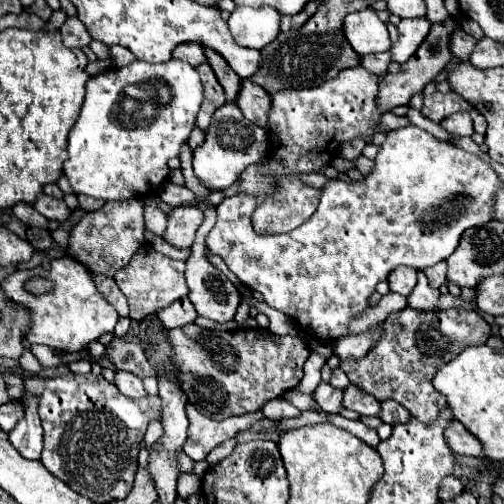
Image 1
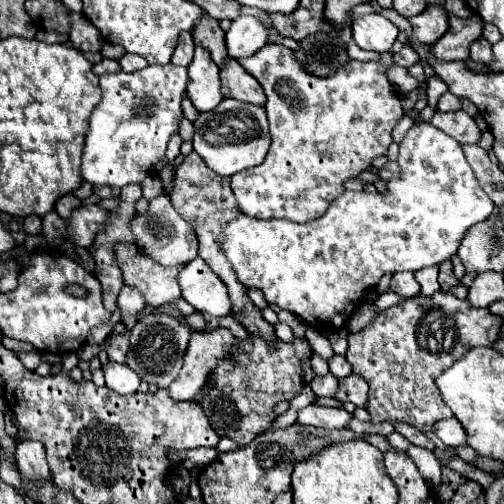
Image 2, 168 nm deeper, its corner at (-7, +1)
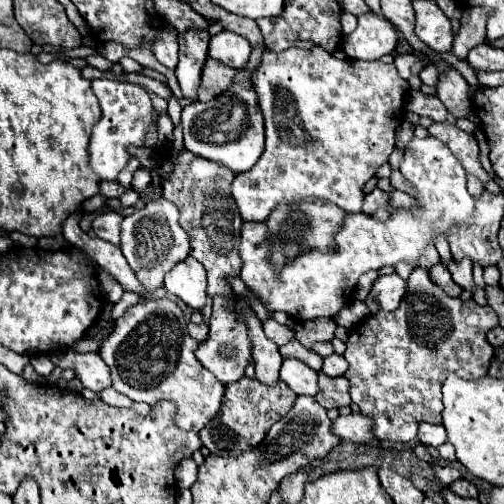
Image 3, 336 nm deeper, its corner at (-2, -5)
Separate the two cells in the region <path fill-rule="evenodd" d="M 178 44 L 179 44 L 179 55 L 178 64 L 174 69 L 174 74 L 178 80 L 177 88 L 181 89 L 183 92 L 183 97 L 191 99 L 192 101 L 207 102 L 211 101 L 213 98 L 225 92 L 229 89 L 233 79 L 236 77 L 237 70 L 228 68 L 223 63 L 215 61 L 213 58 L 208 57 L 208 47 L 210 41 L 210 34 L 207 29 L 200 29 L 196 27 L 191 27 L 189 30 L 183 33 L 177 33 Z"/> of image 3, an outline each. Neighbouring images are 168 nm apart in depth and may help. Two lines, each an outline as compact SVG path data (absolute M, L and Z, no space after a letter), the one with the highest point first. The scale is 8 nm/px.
M191 27L189 30L186 30L186 32L177 33L177 36L179 55L178 64L174 69L174 74L178 80L177 88L181 89L184 98L198 101L198 87L205 60L208 58L210 34L207 29Z
M208 57L201 72L198 87L198 102L211 101L213 98L229 89L237 70L228 68L223 63Z

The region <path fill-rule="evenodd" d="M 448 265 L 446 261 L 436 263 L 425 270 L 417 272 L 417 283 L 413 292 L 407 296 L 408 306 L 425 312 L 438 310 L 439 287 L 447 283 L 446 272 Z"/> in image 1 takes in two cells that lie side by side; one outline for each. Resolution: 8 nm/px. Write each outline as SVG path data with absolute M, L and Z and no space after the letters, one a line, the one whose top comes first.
M442 261L440 263L436 263L431 267L425 268L423 273L425 273L429 286L432 286L433 289L438 289L444 283L447 283L448 280L446 278L446 272L448 269L448 265L446 261Z
M423 270L417 272L417 278L413 292L407 296L408 306L425 312L438 310L438 299L442 294L438 289L433 289L432 286L429 286L428 279Z

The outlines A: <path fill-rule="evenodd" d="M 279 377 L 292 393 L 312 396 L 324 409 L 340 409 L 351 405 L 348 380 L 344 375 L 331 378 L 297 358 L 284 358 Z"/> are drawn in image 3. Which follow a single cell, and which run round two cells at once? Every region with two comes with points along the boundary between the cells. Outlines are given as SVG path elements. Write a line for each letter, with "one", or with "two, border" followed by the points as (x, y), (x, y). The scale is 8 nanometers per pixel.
A: two, border (317, 371), (318, 391), (314, 397)

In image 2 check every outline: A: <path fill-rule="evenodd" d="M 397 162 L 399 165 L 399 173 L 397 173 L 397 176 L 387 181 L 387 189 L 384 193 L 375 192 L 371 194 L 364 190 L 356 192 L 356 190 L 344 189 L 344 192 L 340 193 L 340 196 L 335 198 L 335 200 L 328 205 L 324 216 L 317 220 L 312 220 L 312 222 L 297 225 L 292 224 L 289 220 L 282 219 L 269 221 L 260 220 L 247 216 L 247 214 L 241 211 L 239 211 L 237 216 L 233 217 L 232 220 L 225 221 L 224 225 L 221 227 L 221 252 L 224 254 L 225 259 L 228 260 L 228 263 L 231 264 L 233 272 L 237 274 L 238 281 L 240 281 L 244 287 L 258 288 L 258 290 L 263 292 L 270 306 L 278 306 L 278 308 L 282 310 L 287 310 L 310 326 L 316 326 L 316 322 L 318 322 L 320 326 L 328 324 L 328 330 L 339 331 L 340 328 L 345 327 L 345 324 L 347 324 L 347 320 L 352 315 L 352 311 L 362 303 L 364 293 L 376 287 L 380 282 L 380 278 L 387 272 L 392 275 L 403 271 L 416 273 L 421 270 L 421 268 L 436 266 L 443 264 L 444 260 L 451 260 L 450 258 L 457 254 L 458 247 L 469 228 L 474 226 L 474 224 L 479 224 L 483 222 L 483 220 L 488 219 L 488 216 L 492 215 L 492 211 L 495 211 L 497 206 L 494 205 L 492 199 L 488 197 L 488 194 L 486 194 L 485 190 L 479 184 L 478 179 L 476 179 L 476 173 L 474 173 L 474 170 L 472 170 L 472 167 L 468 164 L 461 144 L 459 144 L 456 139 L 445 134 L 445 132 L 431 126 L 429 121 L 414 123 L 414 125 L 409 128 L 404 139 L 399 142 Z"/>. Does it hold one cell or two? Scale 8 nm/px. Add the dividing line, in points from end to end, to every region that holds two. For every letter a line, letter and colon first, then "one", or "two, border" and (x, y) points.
A: one

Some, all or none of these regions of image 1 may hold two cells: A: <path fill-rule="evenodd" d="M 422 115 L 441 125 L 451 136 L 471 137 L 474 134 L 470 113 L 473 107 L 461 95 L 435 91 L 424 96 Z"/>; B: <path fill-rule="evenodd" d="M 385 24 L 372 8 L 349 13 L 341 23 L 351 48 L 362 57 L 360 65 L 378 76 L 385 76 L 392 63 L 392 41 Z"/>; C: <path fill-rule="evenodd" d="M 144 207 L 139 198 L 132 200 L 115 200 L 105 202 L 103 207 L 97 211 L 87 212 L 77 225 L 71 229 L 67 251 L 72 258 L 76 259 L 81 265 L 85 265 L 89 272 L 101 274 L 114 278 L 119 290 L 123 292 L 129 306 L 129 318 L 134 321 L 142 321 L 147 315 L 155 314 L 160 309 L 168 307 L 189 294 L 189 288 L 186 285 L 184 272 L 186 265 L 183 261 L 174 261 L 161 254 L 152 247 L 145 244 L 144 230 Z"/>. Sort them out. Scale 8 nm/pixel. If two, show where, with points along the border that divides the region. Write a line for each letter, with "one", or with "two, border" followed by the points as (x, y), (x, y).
A: two, border (468, 112), (453, 112), (438, 123)
B: two, border (389, 50), (365, 54), (362, 57)
C: two, border (144, 244), (113, 275), (114, 277)

